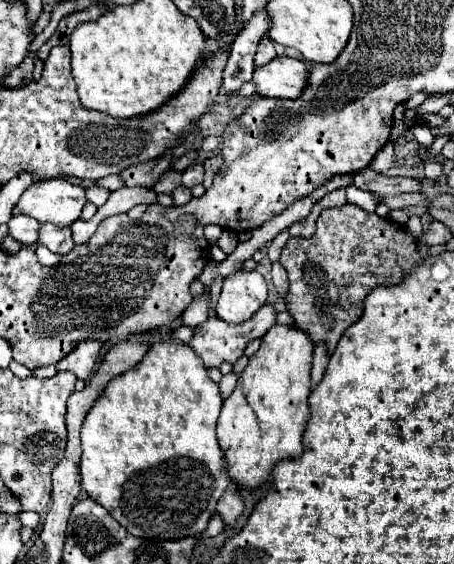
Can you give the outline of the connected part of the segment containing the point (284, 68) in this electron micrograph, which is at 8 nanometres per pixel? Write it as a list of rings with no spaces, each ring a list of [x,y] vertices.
[[[277,55],[263,67],[253,71],[253,83],[257,93],[263,97],[285,97],[293,99],[305,87],[309,65],[305,61],[297,61],[285,55]]]

